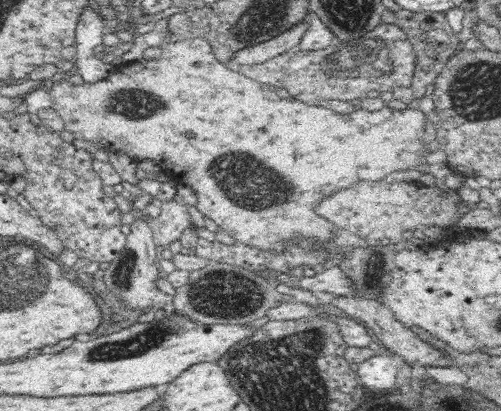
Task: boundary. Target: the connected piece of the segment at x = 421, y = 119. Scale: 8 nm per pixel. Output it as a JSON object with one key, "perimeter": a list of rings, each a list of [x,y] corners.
{"perimeter":[[[193,36],[189,39],[179,39],[177,41],[169,40],[169,42],[161,44],[160,48],[161,64],[157,66],[157,62],[155,62],[155,68],[151,66],[151,70],[143,68],[141,62],[133,62],[129,63],[129,66],[123,64],[118,68],[114,68],[105,80],[83,82],[80,85],[73,85],[68,81],[53,83],[46,88],[49,97],[52,98],[51,108],[65,123],[64,130],[71,133],[75,139],[87,140],[98,146],[104,146],[110,151],[127,154],[135,161],[152,160],[161,172],[167,174],[171,182],[192,186],[196,190],[196,207],[204,216],[208,216],[215,224],[218,224],[218,229],[222,229],[225,233],[231,235],[235,241],[255,246],[259,250],[276,250],[276,252],[283,250],[285,240],[294,240],[301,246],[320,247],[324,240],[331,238],[331,230],[329,228],[275,228],[275,212],[261,212],[261,208],[277,208],[277,206],[279,208],[313,208],[323,196],[333,194],[337,190],[343,190],[347,186],[353,186],[357,180],[383,180],[387,174],[391,174],[395,170],[405,170],[405,168],[409,168],[413,164],[425,162],[426,146],[423,142],[423,137],[426,134],[425,127],[429,119],[425,118],[427,114],[423,113],[419,108],[393,110],[386,106],[382,110],[377,110],[377,112],[368,112],[357,107],[352,114],[341,116],[341,114],[337,114],[333,110],[327,110],[322,104],[310,106],[295,98],[282,100],[275,91],[270,91],[269,86],[261,88],[259,82],[249,80],[247,72],[231,72],[229,68],[223,66],[220,60],[217,60],[217,57],[215,57],[215,60],[185,60],[181,56],[183,52],[213,52],[209,41],[203,38],[203,36]]]}

